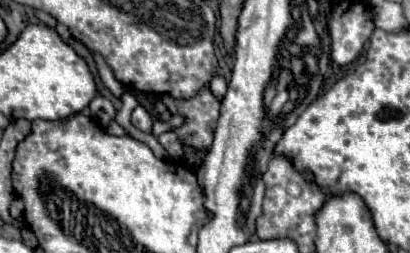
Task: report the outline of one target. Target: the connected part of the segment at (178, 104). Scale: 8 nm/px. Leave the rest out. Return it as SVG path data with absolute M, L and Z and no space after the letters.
M201 90L191 100L175 100L169 96L161 98L171 114L185 116L185 124L173 132L165 132L159 136L159 142L167 150L169 156L183 156L183 146L193 146L205 150L211 146L211 138L217 126L219 102L211 94L211 90Z

